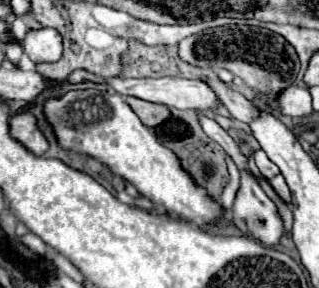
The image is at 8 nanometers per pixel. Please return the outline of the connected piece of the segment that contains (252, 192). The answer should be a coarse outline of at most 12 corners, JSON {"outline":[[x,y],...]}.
{"outline":[[241,172],[233,220],[267,246],[283,234],[275,204]]}

